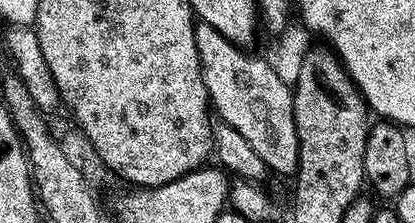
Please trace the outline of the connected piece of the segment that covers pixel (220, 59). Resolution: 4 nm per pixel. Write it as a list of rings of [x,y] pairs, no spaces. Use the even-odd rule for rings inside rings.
[[[199,23],[195,27],[194,38],[204,74],[204,86],[217,119],[232,126],[236,134],[241,134],[248,141],[248,146],[260,154],[271,173],[297,173],[298,131],[294,121],[291,85],[280,80],[279,75],[272,70],[269,59],[249,56],[245,47],[229,41],[208,24]]]

